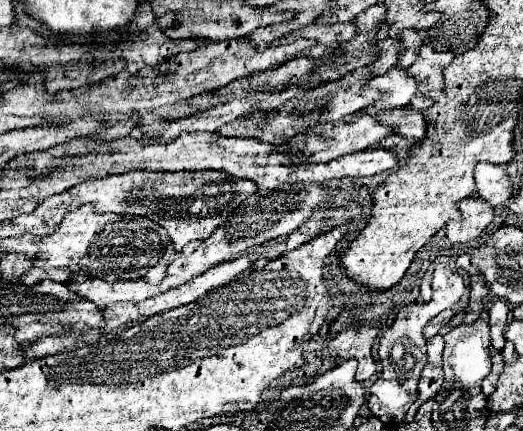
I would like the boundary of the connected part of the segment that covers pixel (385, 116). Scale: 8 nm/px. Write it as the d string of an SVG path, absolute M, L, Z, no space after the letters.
M395 108L395 110L387 110L387 112L379 112L377 116L379 124L389 124L393 126L393 134L405 136L405 138L415 138L421 140L425 134L425 120L421 116L421 112L415 110L405 110L405 108Z

